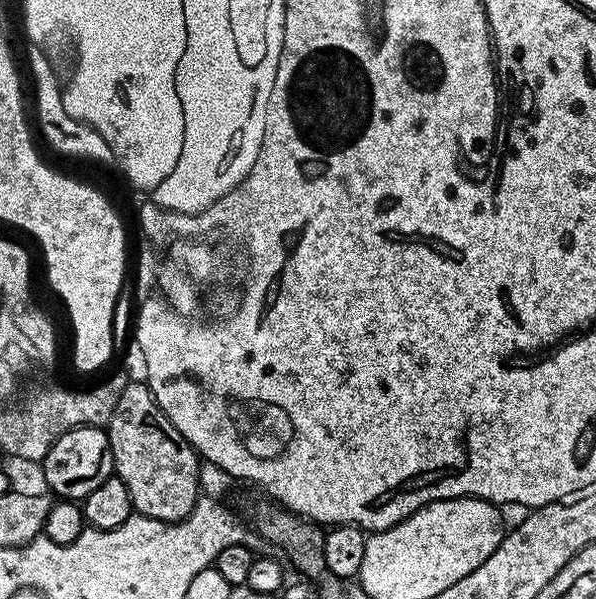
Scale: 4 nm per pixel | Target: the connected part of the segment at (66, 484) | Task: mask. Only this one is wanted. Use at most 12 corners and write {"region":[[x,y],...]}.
{"region":[[76,427],[43,461],[54,496],[84,501],[114,474],[108,430]]}

